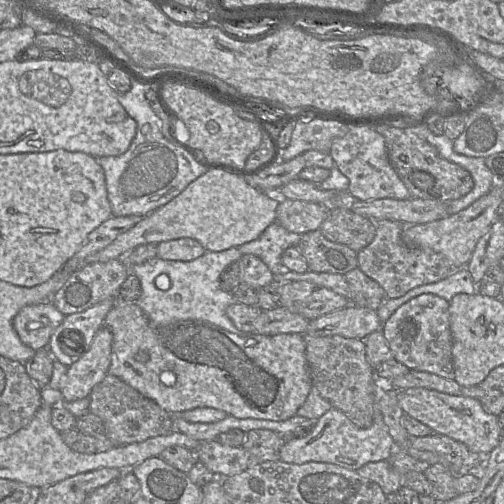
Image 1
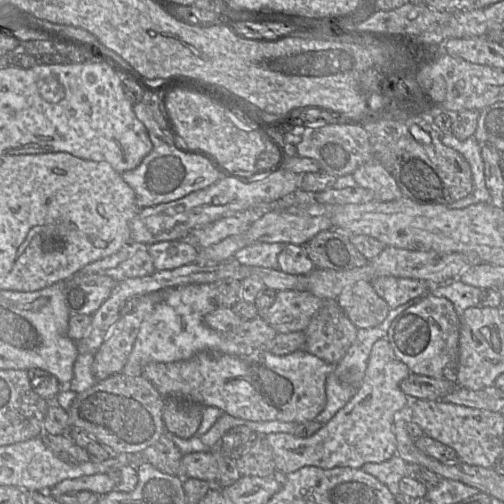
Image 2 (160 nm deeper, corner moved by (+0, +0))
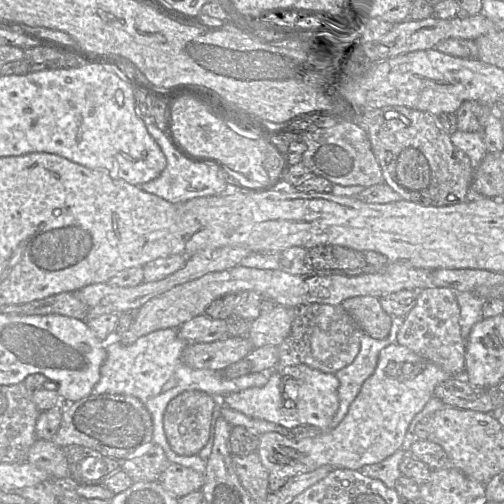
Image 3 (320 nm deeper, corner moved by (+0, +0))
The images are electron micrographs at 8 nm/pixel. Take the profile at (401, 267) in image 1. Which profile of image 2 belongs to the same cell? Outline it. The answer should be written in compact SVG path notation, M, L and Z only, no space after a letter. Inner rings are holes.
M393 276L378 277L371 284L391 309L425 295L432 287L426 281Z

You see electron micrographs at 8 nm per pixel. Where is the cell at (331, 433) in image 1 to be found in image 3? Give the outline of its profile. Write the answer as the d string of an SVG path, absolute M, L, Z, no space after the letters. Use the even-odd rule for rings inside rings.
M397 343L386 346L380 351L374 373L363 383L337 427L304 439L277 432L258 436L256 453L268 472L269 492L278 491L294 476L323 466L360 470L391 456L401 449L413 418L433 397L435 387L449 378L441 367L407 347Z

